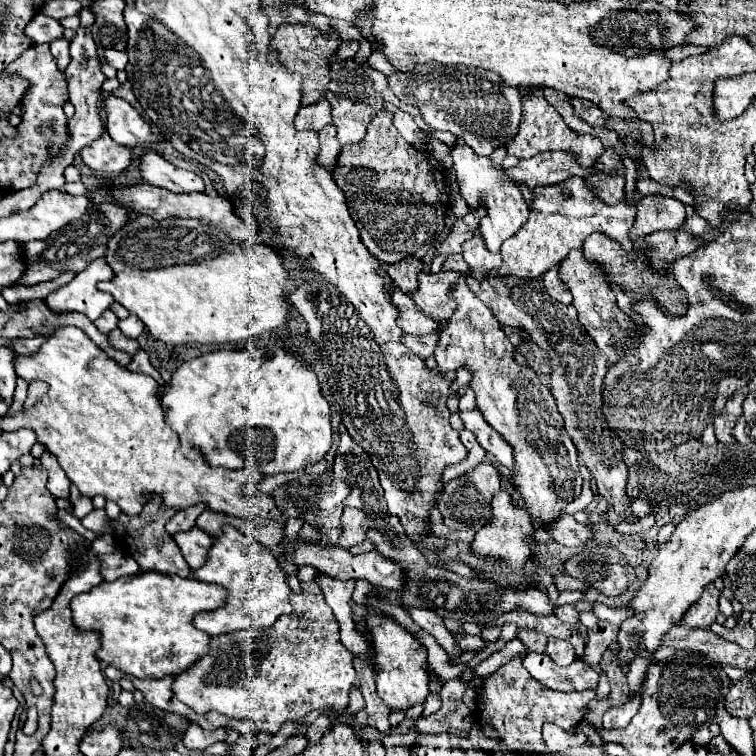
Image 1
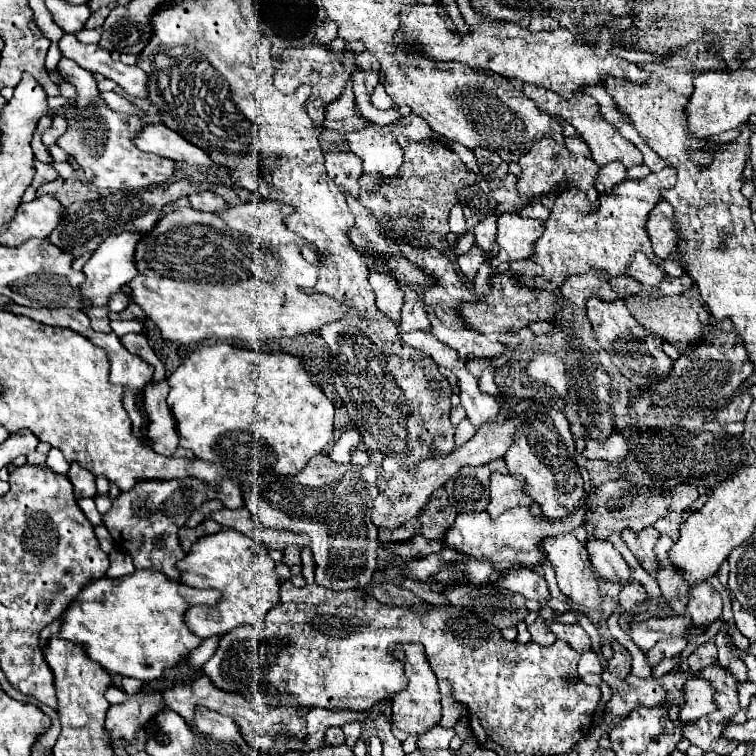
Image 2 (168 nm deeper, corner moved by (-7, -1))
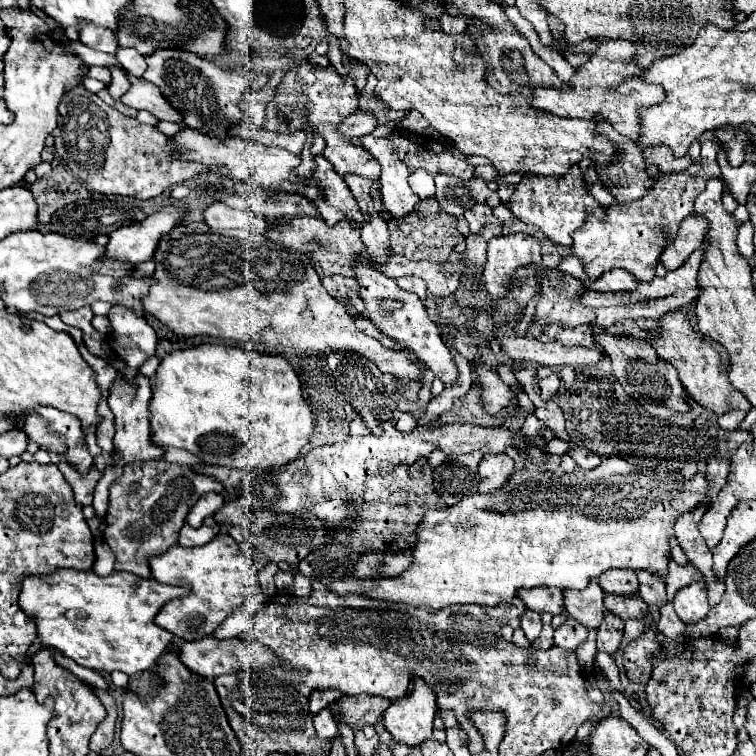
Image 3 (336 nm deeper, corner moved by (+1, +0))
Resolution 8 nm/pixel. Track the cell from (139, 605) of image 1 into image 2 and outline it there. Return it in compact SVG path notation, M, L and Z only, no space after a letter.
M150 569L134 571L122 579L102 577L88 583L68 605L60 637L84 645L88 657L100 663L110 675L154 681L162 677L164 669L172 669L178 661L184 661L202 643L186 627L186 611L194 605L216 605L220 599L222 595L216 589L188 587Z

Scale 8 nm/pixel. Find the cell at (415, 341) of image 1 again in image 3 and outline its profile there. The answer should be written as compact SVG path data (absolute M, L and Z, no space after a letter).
M406 276L397 279L397 284L403 290L412 290L412 292L416 292L418 296L420 296L420 300L424 300L426 298L426 284L425 282L418 277L415 276Z

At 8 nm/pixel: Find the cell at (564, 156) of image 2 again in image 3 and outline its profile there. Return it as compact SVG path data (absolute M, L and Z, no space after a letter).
M578 165L572 166L568 174L563 176L532 176L532 174L524 174L522 182L514 186L514 194L510 196L508 202L512 214L526 222L526 224L534 224L538 226L548 240L552 240L558 246L572 246L572 232L576 228L580 228L586 218L598 216L604 218L604 208L590 196L588 188L586 188L586 180Z

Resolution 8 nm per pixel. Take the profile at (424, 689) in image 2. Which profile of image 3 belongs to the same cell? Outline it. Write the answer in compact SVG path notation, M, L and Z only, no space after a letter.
M416 678L408 690L408 696L394 700L384 712L382 722L392 734L394 742L406 746L420 746L424 740L432 738L432 722L436 718L434 692L422 678Z

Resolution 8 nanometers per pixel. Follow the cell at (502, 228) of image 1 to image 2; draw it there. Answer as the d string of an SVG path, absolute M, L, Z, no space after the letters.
M518 211L502 213L498 215L498 233L496 243L500 245L500 251L496 255L496 261L520 261L528 259L532 253L532 247L536 239L542 235L544 223L538 219L526 219Z

